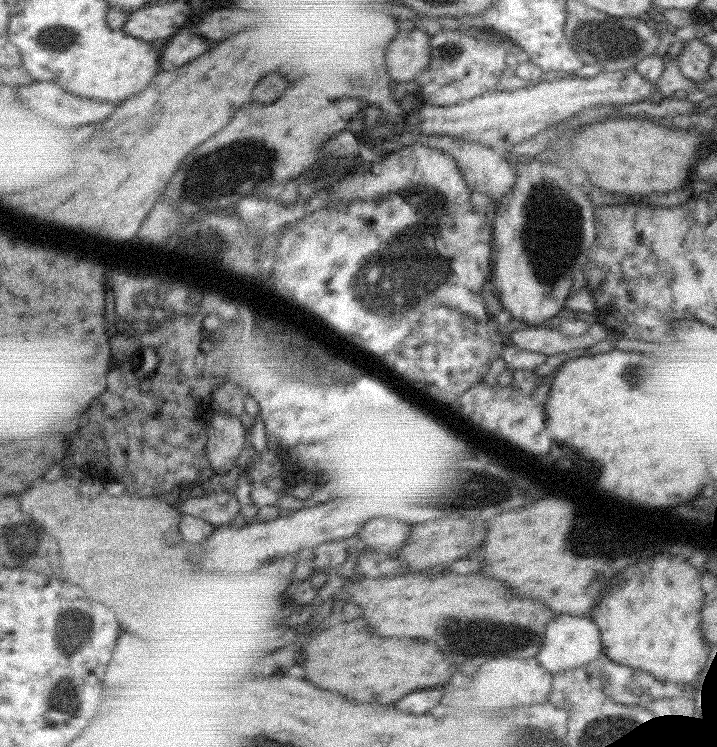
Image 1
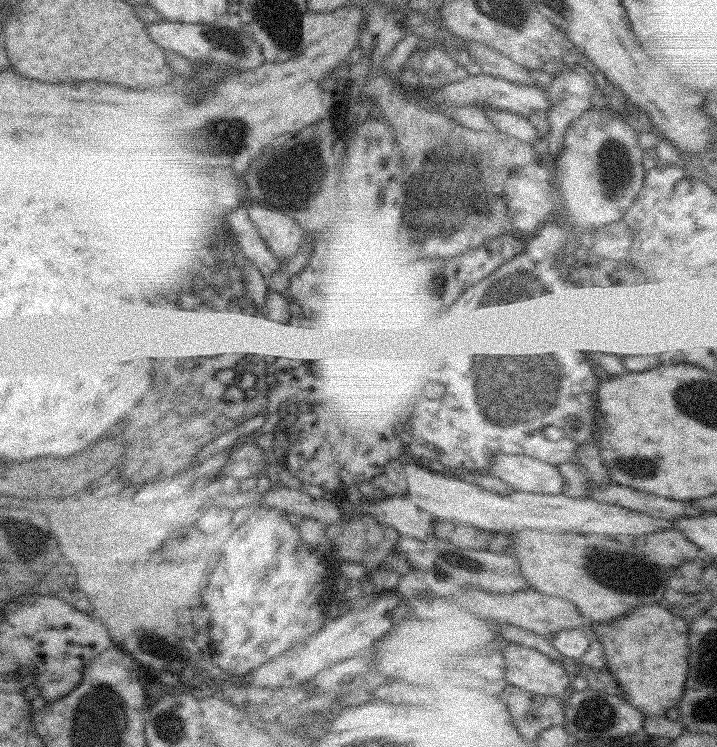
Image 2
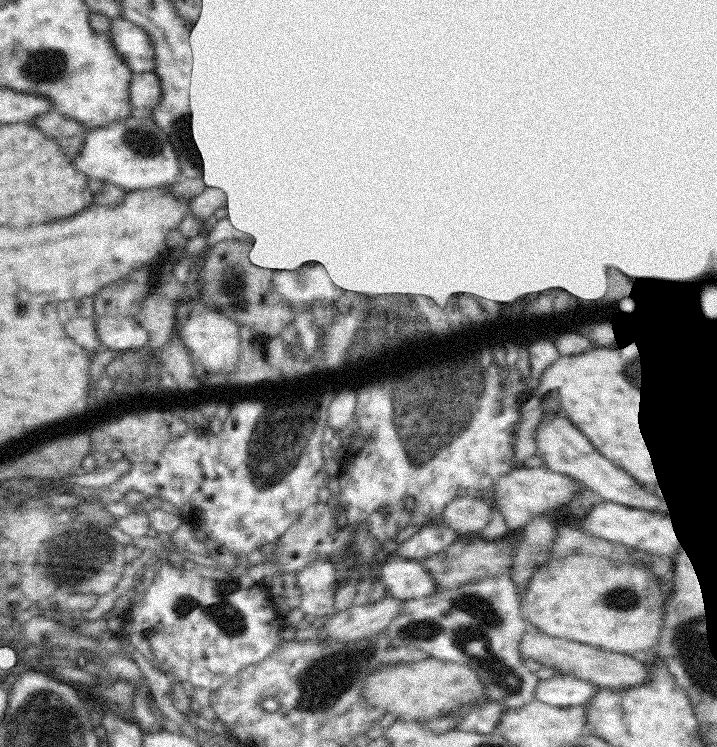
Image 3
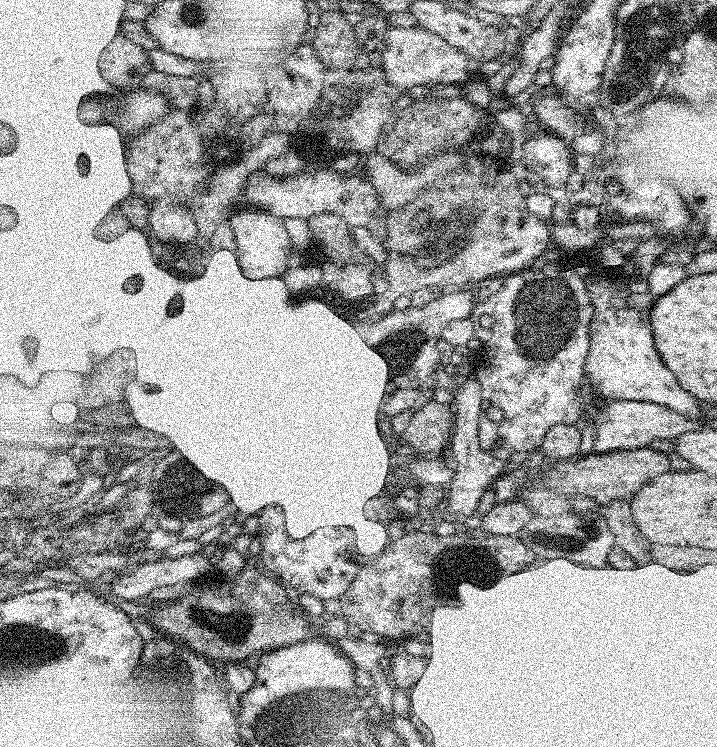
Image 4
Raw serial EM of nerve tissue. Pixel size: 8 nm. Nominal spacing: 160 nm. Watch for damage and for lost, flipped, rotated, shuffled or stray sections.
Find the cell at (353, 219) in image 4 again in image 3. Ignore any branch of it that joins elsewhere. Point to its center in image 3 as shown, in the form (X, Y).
(301, 285)

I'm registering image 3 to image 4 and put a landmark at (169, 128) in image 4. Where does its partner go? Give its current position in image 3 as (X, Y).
(123, 257)

